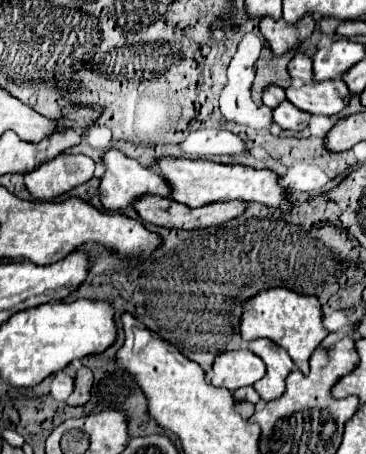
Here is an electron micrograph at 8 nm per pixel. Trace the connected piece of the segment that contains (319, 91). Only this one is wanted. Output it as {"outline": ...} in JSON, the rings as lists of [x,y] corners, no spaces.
{"outline":[[[342,78],[304,84],[302,88],[286,88],[286,98],[300,110],[310,114],[334,116],[350,102],[350,90]]]}

